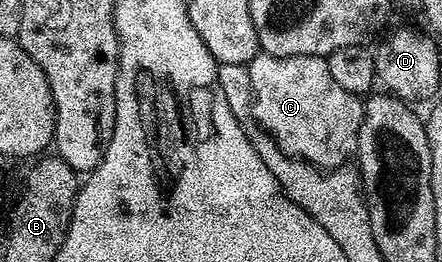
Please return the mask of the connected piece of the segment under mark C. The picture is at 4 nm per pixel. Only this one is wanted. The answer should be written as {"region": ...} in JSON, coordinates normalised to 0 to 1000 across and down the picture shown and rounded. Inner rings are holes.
{"region":[[[577,210],[557,244],[568,313],[568,439],[575,466],[606,515],[620,523],[631,565],[665,607],[688,607],[692,622],[724,645],[765,645],[787,618],[785,603],[808,580],[808,523],[821,458],[824,382],[799,355],[781,355],[744,279],[744,248],[729,210]]]}

